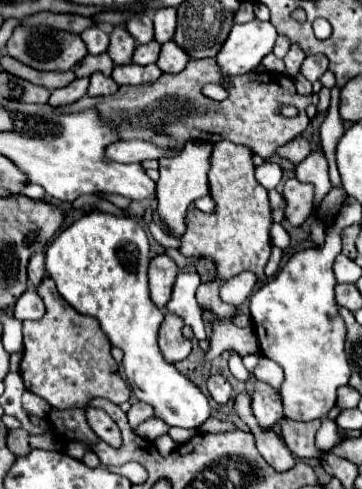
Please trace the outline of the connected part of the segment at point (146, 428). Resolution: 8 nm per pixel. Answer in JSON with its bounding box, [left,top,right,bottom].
[137,418,169,440]

